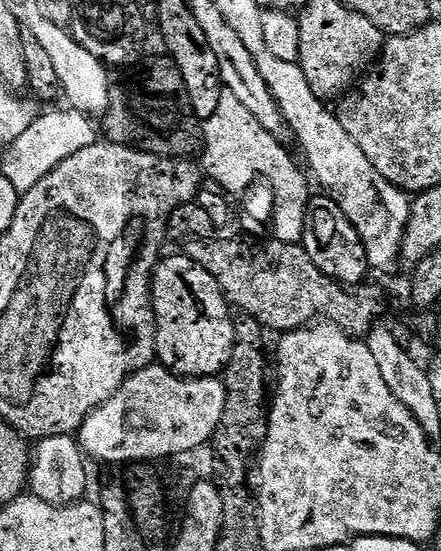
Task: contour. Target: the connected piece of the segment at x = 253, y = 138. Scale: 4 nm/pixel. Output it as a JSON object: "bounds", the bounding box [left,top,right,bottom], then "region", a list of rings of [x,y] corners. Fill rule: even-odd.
{"bounds":[200,92,312,245],"region":[[[222,92],[220,95],[220,104],[216,106],[216,111],[202,125],[203,146],[200,150],[200,168],[207,178],[210,177],[226,193],[245,194],[251,185],[261,179],[269,185],[272,195],[274,196],[274,210],[270,216],[269,228],[274,229],[272,233],[273,240],[283,241],[289,245],[297,245],[303,240],[305,235],[305,213],[308,211],[308,205],[312,196],[312,181],[304,172],[303,166],[290,158],[290,153],[284,146],[278,142],[279,138],[270,133],[264,127],[260,127],[260,119],[236,99],[236,95]]]}

